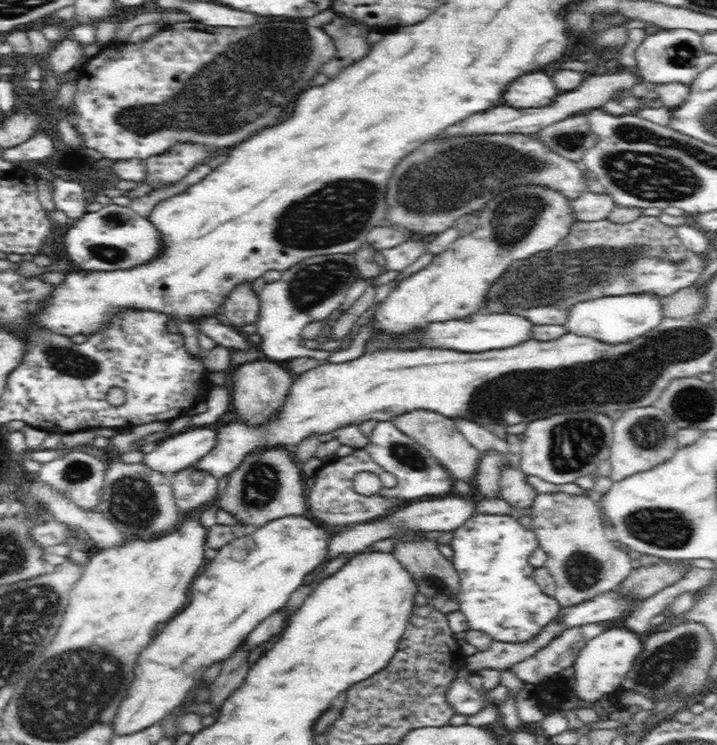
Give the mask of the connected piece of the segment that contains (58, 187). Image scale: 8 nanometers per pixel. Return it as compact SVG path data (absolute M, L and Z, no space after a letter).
M55 178L52 188L52 200L55 208L64 212L70 219L77 220L88 213L88 194L78 180L70 181Z

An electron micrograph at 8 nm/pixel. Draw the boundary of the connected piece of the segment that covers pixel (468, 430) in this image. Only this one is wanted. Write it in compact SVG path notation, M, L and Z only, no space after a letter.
M454 416L452 421L454 421L454 425L456 425L456 428L463 434L468 442L481 453L494 449L507 456L515 449L505 440L501 440L494 433L486 430L484 425L478 424L469 418Z

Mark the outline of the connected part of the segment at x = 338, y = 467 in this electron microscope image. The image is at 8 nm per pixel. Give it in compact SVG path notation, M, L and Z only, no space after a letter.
M357 452L354 456L336 458L318 469L313 478L315 483L307 493L308 515L321 524L356 524L382 518L388 508L401 502L400 499L384 500L380 494L371 497L362 496L354 491L353 480L359 472L372 472L379 476L383 488L394 488L397 480L393 474L387 473L372 461L365 452Z

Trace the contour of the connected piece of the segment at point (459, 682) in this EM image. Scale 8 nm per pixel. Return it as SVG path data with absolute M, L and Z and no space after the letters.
M465 664L460 667L462 669L457 672L456 678L451 682L446 692L446 698L456 713L474 716L484 708L486 696L470 685L468 677L471 670L466 668Z

